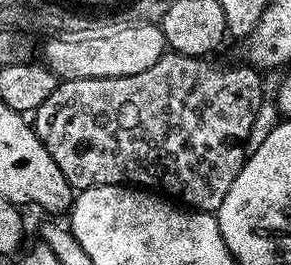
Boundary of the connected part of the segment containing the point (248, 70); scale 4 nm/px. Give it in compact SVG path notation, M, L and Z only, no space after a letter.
M169 50L159 58L159 62L155 62L155 66L143 70L140 74L127 74L119 78L61 80L57 88L51 90L47 102L43 102L43 106L37 108L31 120L33 129L36 130L37 137L43 142L47 154L51 154L51 158L55 158L55 166L59 166L59 170L63 170L63 178L67 178L67 182L74 190L107 186L108 184L124 184L136 186L142 190L156 190L198 212L216 213L223 198L227 198L227 190L231 190L231 182L235 182L239 170L245 165L251 126L255 122L257 111L261 109L263 93L261 93L262 73L258 69L252 66L224 68L223 65L212 64L211 61L212 59L209 58L184 56L181 52Z

